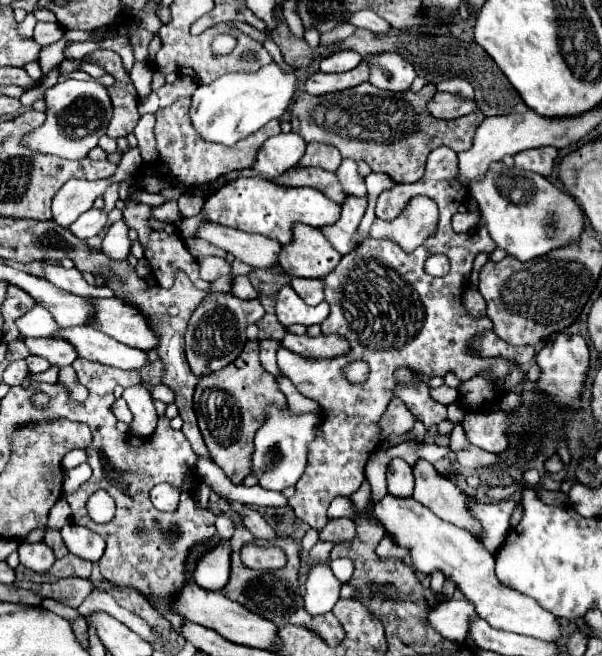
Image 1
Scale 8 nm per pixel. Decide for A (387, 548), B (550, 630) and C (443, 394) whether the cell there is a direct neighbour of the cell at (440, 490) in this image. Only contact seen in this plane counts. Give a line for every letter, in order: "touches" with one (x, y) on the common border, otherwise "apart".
A: apart
B: touches (441, 518)
C: apart

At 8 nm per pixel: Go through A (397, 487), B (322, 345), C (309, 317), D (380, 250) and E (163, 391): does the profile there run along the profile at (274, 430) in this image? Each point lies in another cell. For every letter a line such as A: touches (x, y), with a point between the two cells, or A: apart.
A: apart
B: apart
C: apart
D: touches (306, 463)
E: apart

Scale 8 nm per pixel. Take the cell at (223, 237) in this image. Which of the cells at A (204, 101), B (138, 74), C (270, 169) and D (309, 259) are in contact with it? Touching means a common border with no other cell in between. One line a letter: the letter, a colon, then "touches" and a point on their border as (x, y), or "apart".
A: apart
B: apart
C: apart
D: touches (278, 254)

